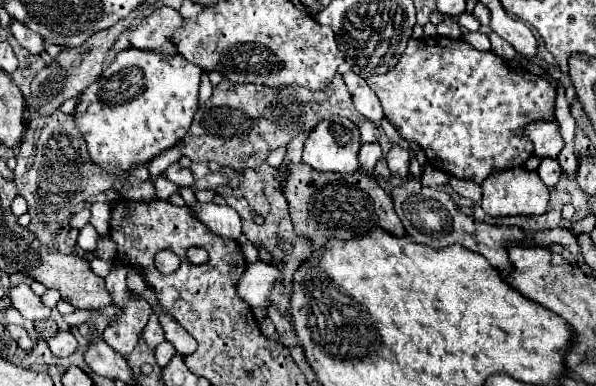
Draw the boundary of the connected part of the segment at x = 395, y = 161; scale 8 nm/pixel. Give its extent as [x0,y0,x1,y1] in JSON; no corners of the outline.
[386,146,410,176]

